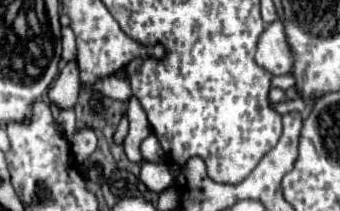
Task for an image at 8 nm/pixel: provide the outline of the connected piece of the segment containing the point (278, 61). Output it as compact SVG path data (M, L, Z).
M280 20L272 22L260 36L258 48L256 48L256 62L268 72L272 72L274 76L292 72L294 54L288 46L284 24Z

